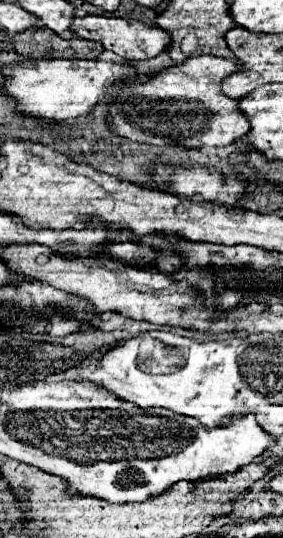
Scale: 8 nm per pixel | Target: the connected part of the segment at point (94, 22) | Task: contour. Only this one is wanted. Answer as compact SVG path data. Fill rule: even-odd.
M85 16L85 18L75 18L71 24L71 30L85 40L95 40L101 42L105 50L115 52L123 60L145 60L145 58L155 58L159 52L165 52L169 46L169 34L161 28L147 26L139 20L127 20L127 18L107 18L107 16Z

